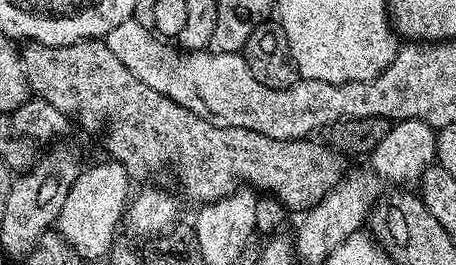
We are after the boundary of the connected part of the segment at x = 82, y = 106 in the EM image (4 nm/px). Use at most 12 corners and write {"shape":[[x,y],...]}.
{"shape":[[107,41],[28,44],[31,93],[104,130],[133,179],[317,206],[345,159],[182,108]]}

